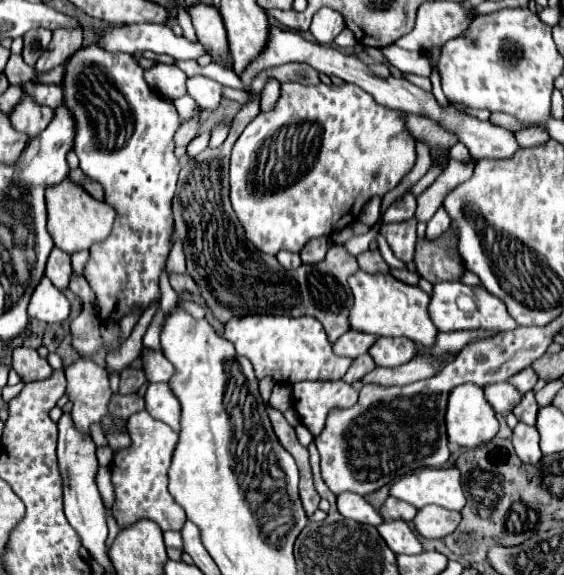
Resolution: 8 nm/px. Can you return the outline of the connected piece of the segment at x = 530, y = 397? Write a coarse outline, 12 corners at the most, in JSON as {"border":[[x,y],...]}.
{"border":[[526,392],[514,414],[524,424],[536,426],[538,402]]}

